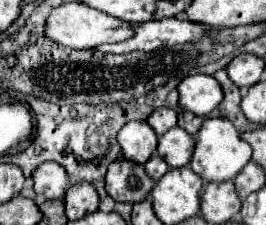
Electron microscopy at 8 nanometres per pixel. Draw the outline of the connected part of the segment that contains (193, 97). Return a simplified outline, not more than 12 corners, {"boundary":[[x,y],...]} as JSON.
{"boundary":[[186,76],[178,84],[178,106],[206,116],[222,102],[212,76]]}

